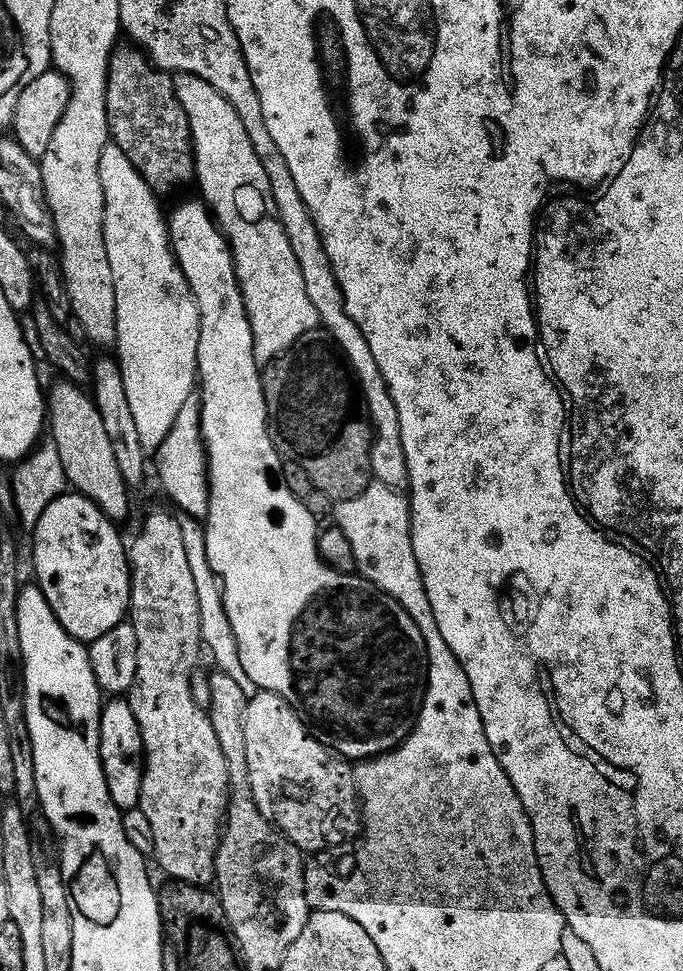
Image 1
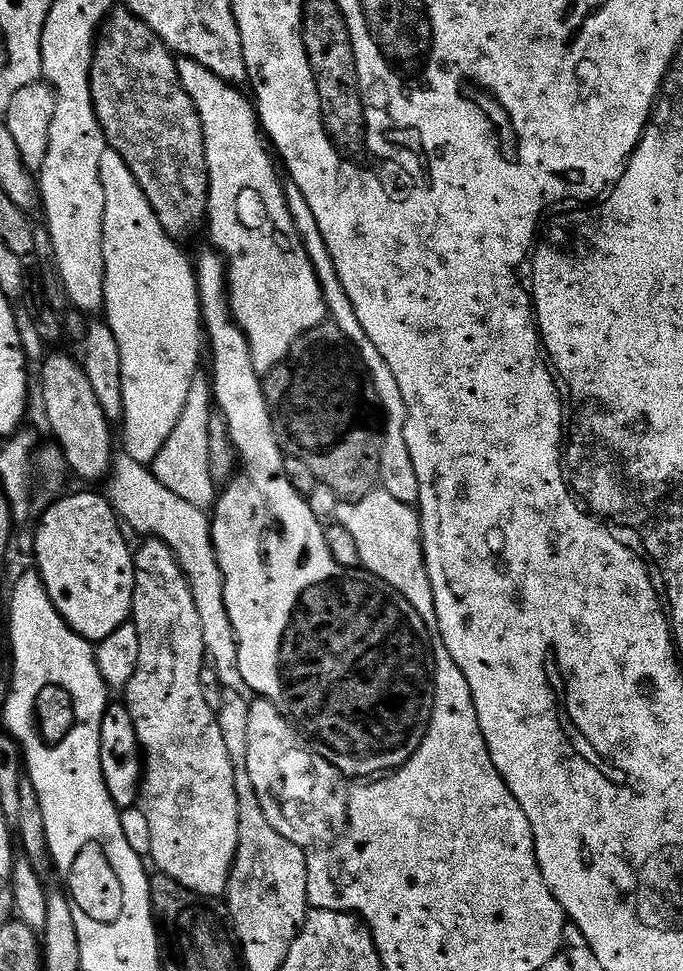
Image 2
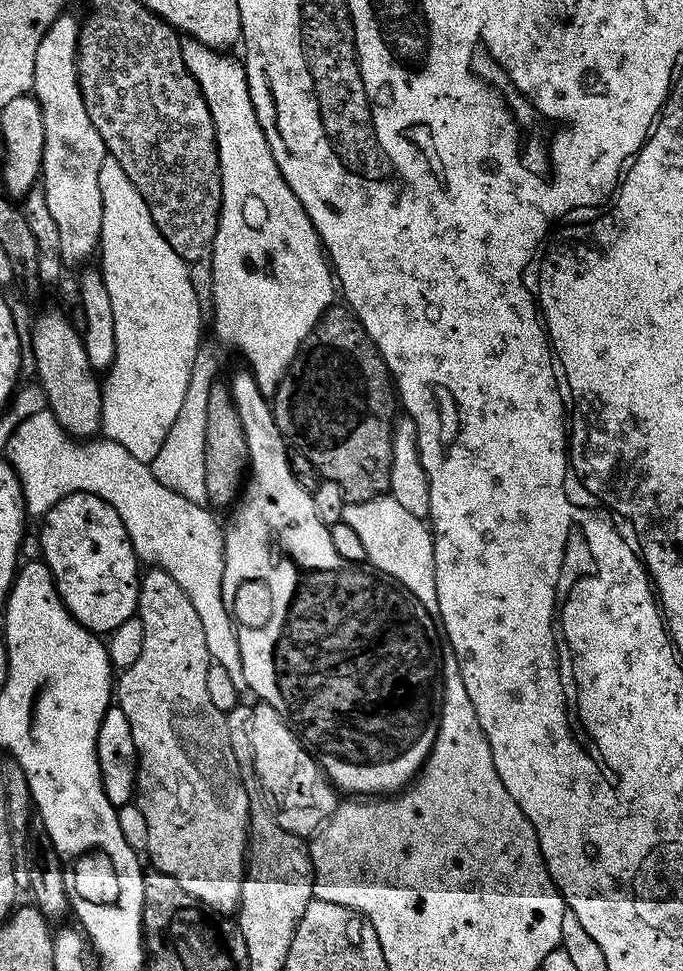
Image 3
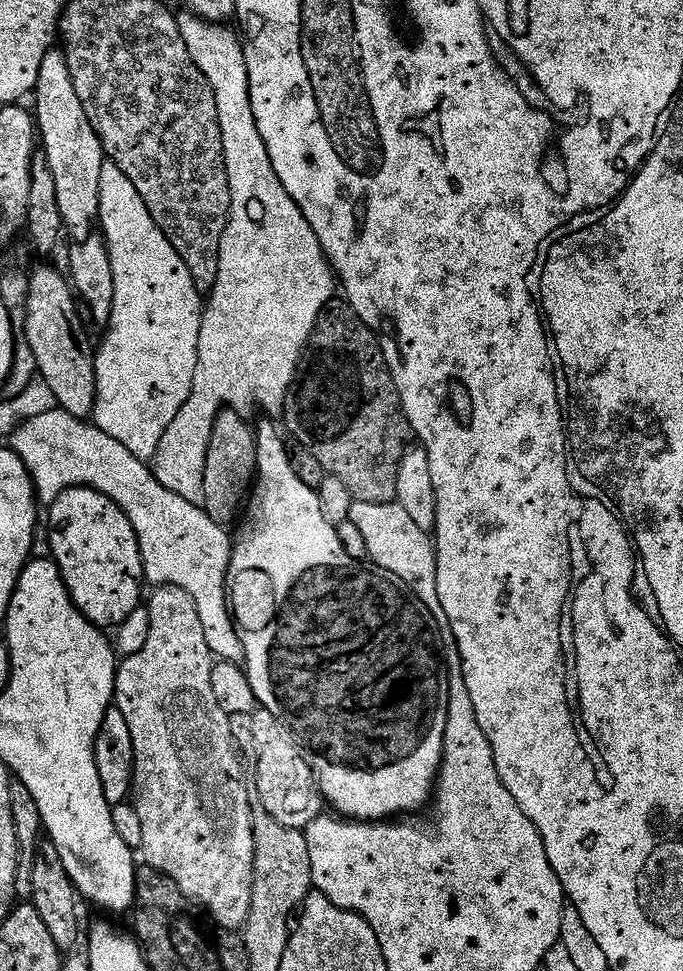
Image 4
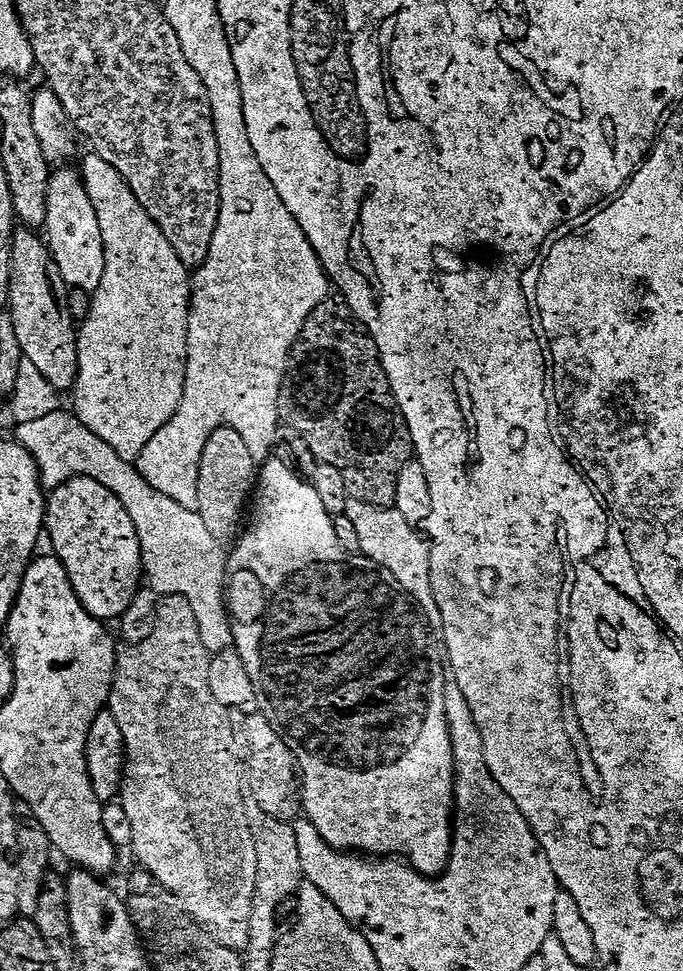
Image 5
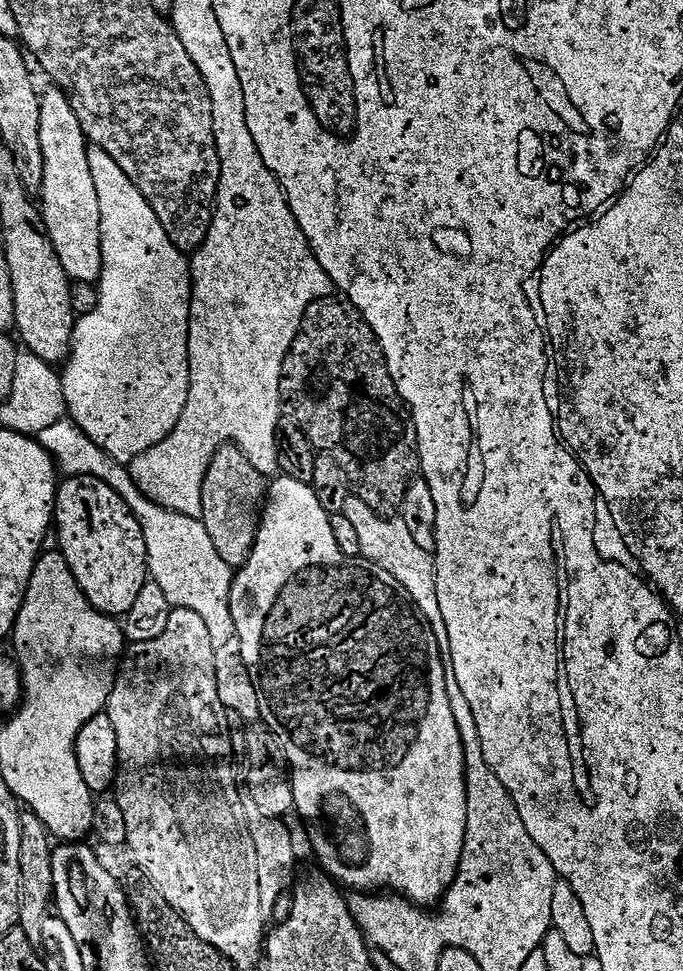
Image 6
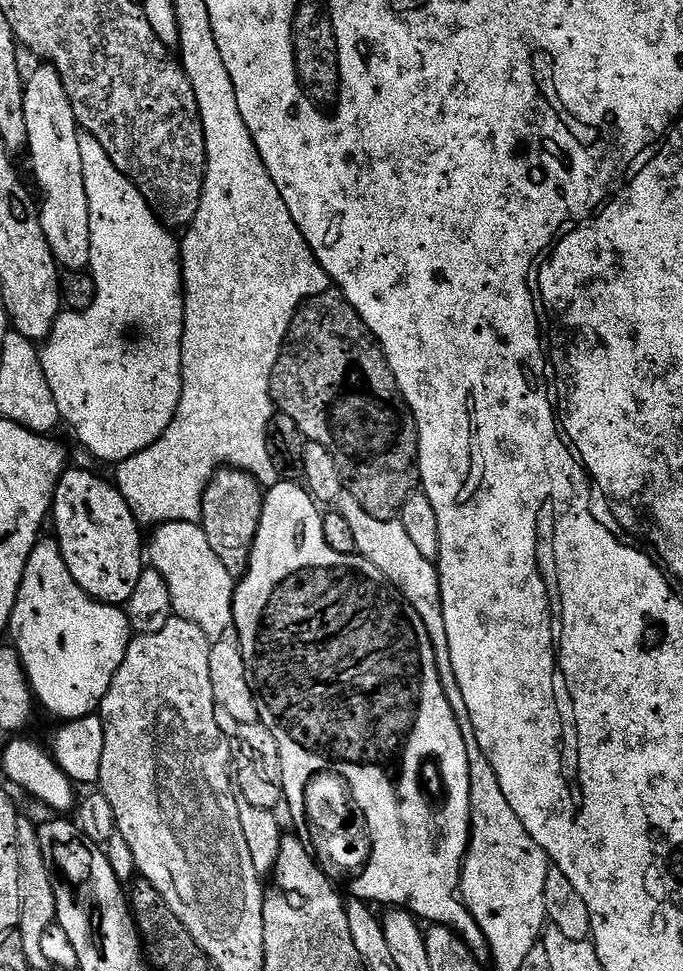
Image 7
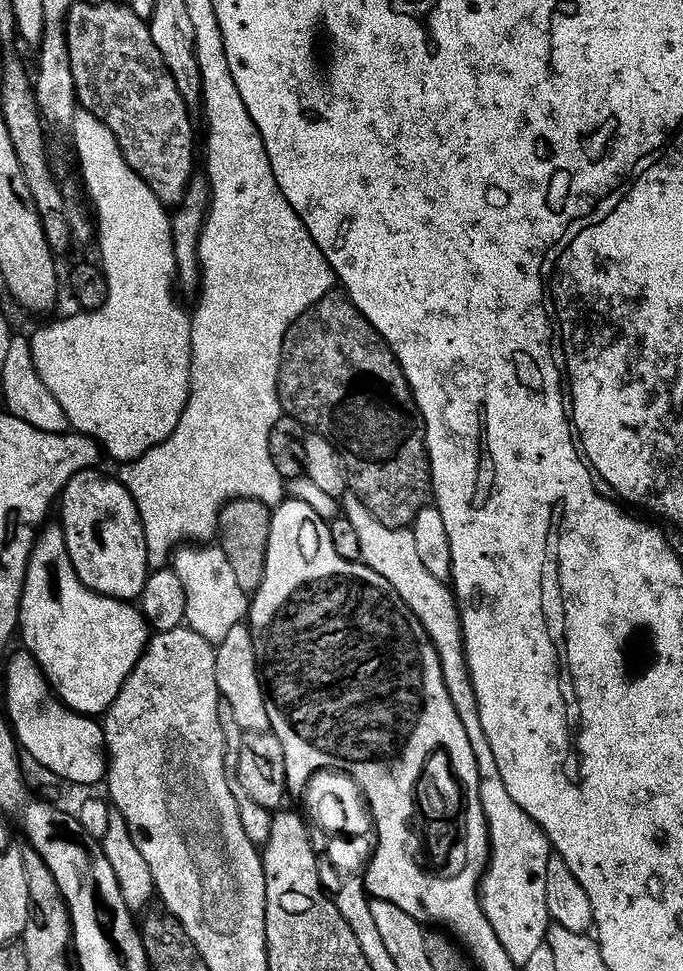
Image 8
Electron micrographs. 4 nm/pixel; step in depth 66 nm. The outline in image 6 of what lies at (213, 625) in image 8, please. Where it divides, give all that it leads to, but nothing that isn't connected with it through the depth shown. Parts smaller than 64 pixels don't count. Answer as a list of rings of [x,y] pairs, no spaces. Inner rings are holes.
[[[69,417],[54,422],[36,435],[36,439],[53,456],[65,475],[98,477],[123,496],[125,503],[137,515],[146,542],[148,569],[151,579],[161,586],[166,600],[173,607],[192,609],[204,621],[212,624],[229,619],[229,591],[232,589],[233,569],[222,560],[214,542],[199,517],[153,503],[133,482],[131,471],[117,457],[89,438],[82,427]]]

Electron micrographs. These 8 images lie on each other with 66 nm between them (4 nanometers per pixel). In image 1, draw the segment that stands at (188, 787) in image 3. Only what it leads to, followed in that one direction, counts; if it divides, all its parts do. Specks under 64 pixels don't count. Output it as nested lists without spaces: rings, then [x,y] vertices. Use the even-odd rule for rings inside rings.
[[[156,508],[144,520],[140,533],[133,538],[132,544],[127,545],[128,573],[130,574],[130,622],[134,626],[134,634],[138,634],[138,670],[134,674],[134,682],[126,693],[126,699],[130,710],[134,710],[134,718],[138,718],[138,730],[142,734],[144,743],[144,773],[142,774],[142,786],[140,787],[139,807],[142,814],[150,822],[154,833],[154,860],[160,863],[162,871],[176,882],[208,886],[213,883],[214,869],[216,866],[216,848],[220,845],[220,829],[224,819],[224,809],[228,807],[228,771],[226,770],[226,758],[222,754],[222,746],[218,746],[218,734],[214,734],[214,726],[210,722],[207,711],[194,702],[191,693],[191,671],[196,668],[202,654],[202,643],[199,630],[199,610],[197,591],[194,588],[193,575],[190,574],[189,559],[186,548],[183,546],[180,533],[180,520],[172,517],[170,513]]]

